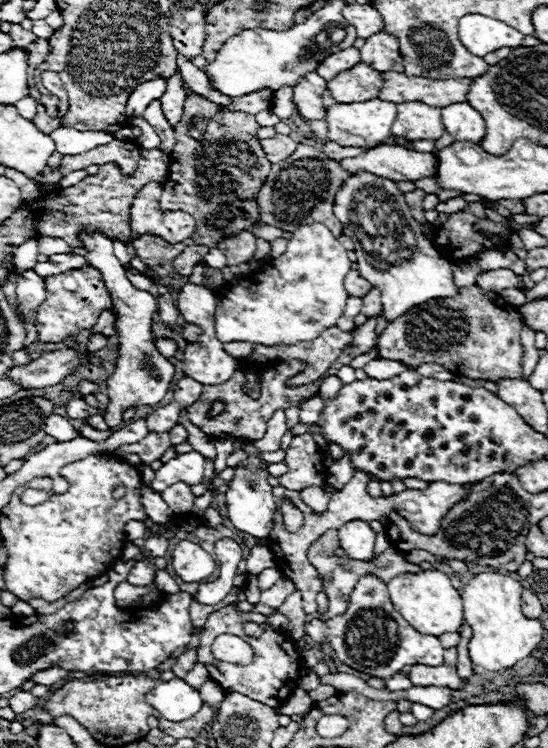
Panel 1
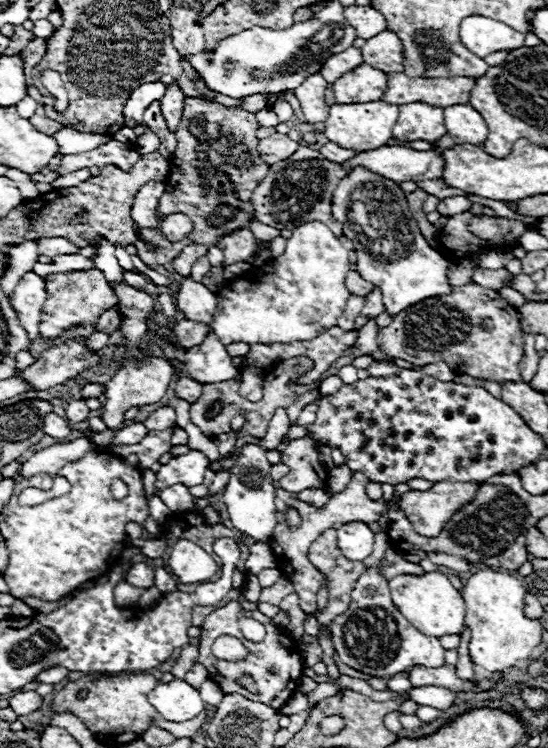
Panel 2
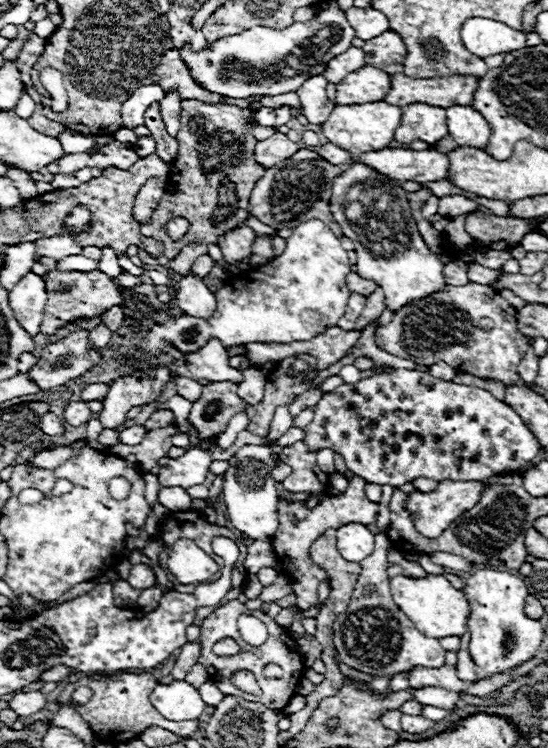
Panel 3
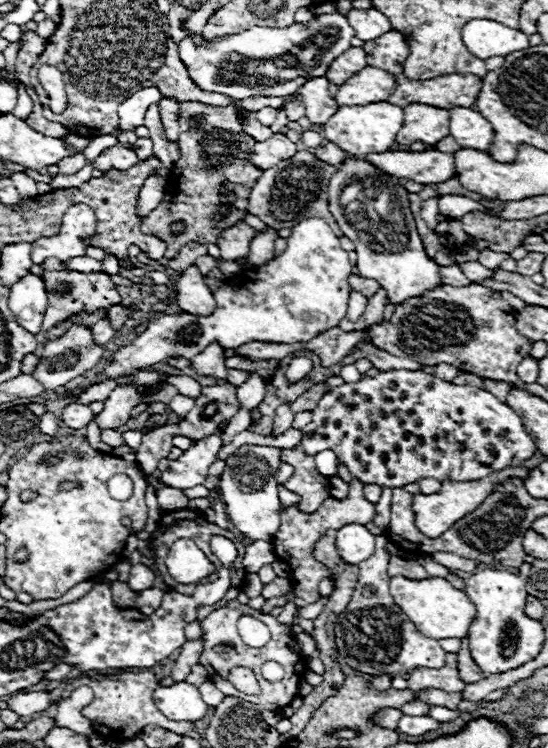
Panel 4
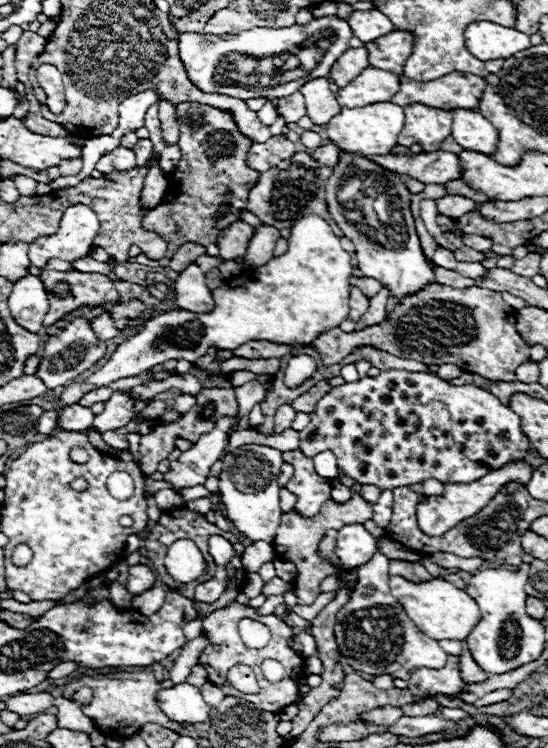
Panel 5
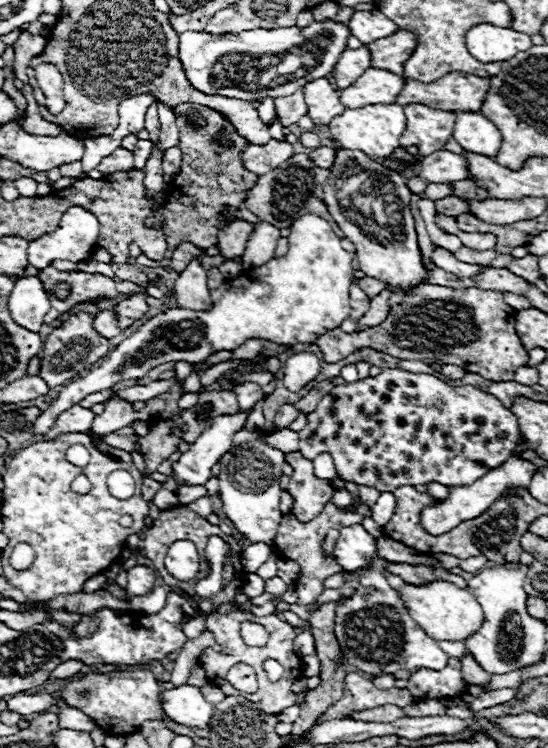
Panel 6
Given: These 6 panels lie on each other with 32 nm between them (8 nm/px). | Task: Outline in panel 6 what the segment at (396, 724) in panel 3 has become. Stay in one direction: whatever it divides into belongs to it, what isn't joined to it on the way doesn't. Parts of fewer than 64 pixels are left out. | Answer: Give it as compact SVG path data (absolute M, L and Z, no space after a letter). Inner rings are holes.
M380 706L380 708L370 708L370 710L362 710L354 714L354 720L364 720L364 722L380 722L380 724L390 724L398 718L404 716L402 708L396 706Z

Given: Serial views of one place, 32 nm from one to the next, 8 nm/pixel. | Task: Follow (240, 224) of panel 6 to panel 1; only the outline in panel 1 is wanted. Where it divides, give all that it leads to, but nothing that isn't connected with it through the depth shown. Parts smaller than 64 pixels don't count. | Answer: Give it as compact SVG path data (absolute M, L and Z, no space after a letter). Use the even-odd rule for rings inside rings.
M240 232L240 236L232 236L228 240L222 240L218 244L218 250L224 252L228 266L246 264L254 258L256 238L254 238L252 232Z

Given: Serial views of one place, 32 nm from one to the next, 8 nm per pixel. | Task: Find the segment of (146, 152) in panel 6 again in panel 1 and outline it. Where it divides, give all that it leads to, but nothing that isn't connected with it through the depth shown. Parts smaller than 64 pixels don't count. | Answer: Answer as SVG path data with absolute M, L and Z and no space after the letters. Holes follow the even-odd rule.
M132 118L132 126L138 126L142 130L142 136L136 140L140 144L140 148L158 148L160 146L160 138L156 136L154 128L144 120L144 118Z

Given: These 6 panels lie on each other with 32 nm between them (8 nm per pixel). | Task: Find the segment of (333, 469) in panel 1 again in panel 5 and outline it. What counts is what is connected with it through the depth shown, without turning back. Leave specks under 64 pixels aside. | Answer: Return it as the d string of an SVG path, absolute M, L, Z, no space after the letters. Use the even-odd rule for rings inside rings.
M334 478L330 484L332 484L332 498L334 498L336 502L344 502L344 500L348 500L348 496L350 496L348 486L344 486L338 478Z

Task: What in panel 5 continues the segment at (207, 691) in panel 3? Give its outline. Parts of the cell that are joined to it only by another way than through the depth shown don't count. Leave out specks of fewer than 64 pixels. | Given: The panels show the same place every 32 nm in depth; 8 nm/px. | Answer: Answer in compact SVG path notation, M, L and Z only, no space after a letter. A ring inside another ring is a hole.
M212 682L202 684L202 686L200 686L200 690L202 690L204 700L206 700L208 704L212 704L212 706L218 706L218 704L224 700L224 694L222 694L222 692L212 684Z

